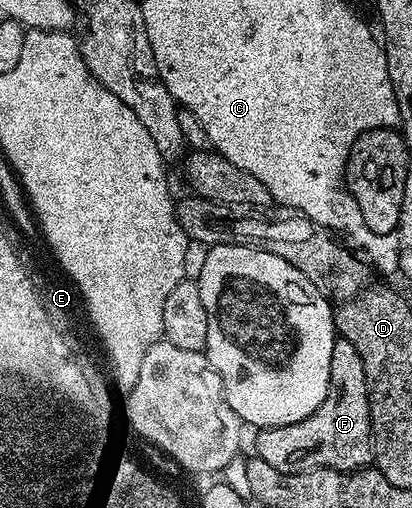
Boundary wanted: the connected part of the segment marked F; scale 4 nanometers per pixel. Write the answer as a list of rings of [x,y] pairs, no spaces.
[[[336,337],[333,348],[333,364],[329,376],[329,388],[325,400],[321,400],[321,408],[313,412],[305,420],[288,426],[269,426],[258,431],[255,438],[254,453],[265,464],[277,468],[282,474],[298,474],[301,470],[316,470],[324,466],[330,470],[362,470],[370,467],[373,462],[373,439],[371,436],[371,409],[367,395],[365,380],[365,364],[361,364],[361,356],[353,343],[343,337]]]

